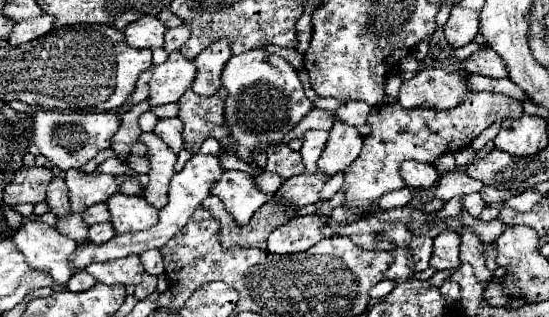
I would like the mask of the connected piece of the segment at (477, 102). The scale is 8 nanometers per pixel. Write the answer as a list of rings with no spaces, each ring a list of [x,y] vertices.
[[[469,92],[459,106],[445,112],[435,112],[431,108],[405,110],[401,108],[401,104],[373,106],[373,110],[369,112],[371,134],[363,140],[361,154],[345,172],[345,184],[341,188],[345,192],[345,206],[365,216],[365,208],[369,204],[375,204],[377,198],[381,198],[385,192],[393,192],[405,186],[399,176],[401,162],[435,162],[441,154],[457,152],[469,146],[471,140],[477,138],[485,128],[489,128],[497,118],[519,118],[521,114],[523,108],[517,100],[493,92]]]

